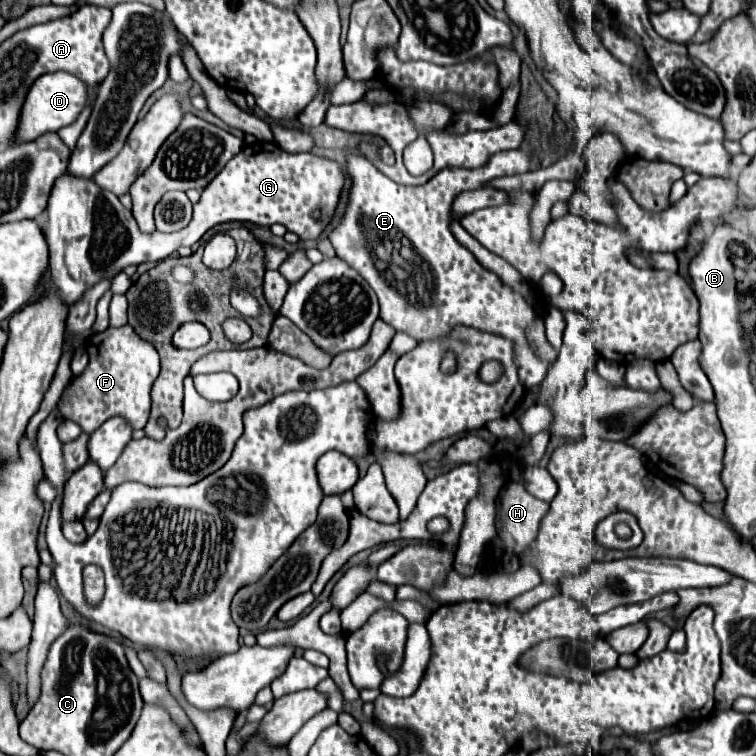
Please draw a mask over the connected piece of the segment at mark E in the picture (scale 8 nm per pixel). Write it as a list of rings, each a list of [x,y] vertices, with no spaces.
[[[504,150],[494,154],[482,168],[466,170],[466,168],[444,168],[434,178],[430,178],[422,186],[400,186],[388,176],[384,176],[370,160],[362,156],[348,156],[346,170],[352,176],[352,192],[350,204],[342,218],[342,224],[330,234],[330,242],[336,248],[336,254],[350,264],[376,292],[380,300],[380,318],[386,324],[392,324],[396,332],[406,332],[414,336],[418,342],[440,340],[446,338],[454,326],[470,326],[480,332],[498,334],[514,344],[514,360],[518,364],[518,378],[524,388],[532,388],[540,384],[550,368],[548,362],[540,360],[526,338],[526,326],[534,320],[534,310],[526,300],[514,292],[508,284],[504,284],[494,272],[486,270],[470,250],[466,250],[450,232],[448,224],[450,204],[464,190],[476,190],[486,186],[490,180],[500,176],[524,174],[530,170],[530,156],[520,150]]]

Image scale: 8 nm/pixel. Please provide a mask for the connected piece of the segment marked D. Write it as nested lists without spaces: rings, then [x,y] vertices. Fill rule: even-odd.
[[[54,72],[54,74],[42,74],[28,90],[22,112],[20,112],[20,122],[16,128],[16,144],[30,142],[46,132],[56,132],[68,124],[72,124],[82,108],[86,106],[88,92],[86,84],[80,82],[76,76],[66,74],[66,72]]]

